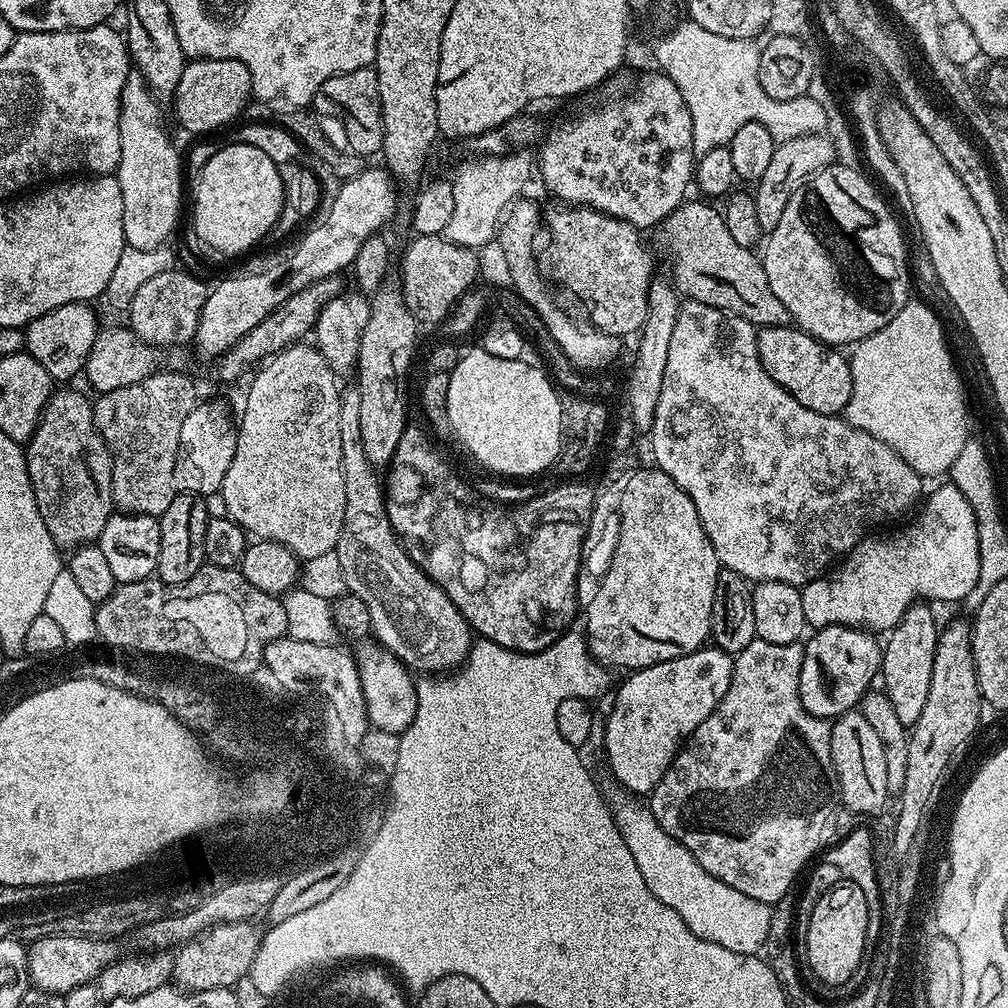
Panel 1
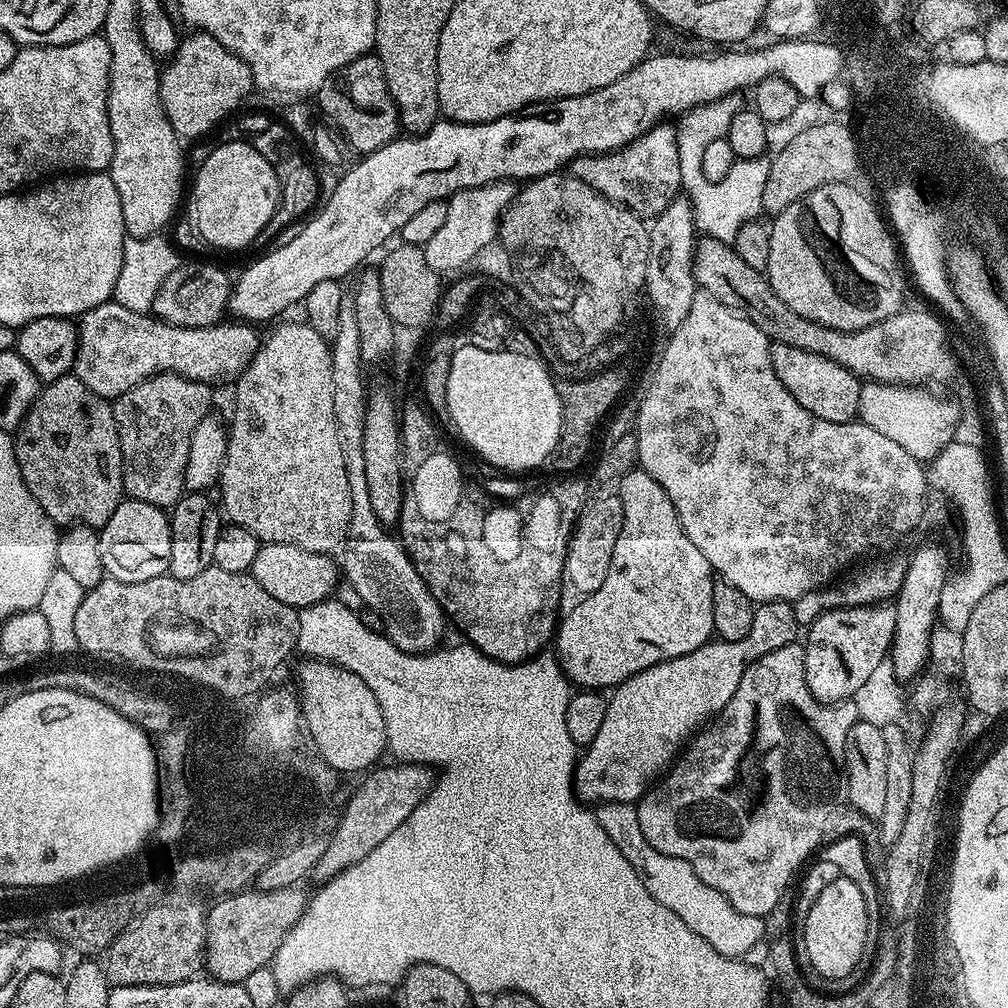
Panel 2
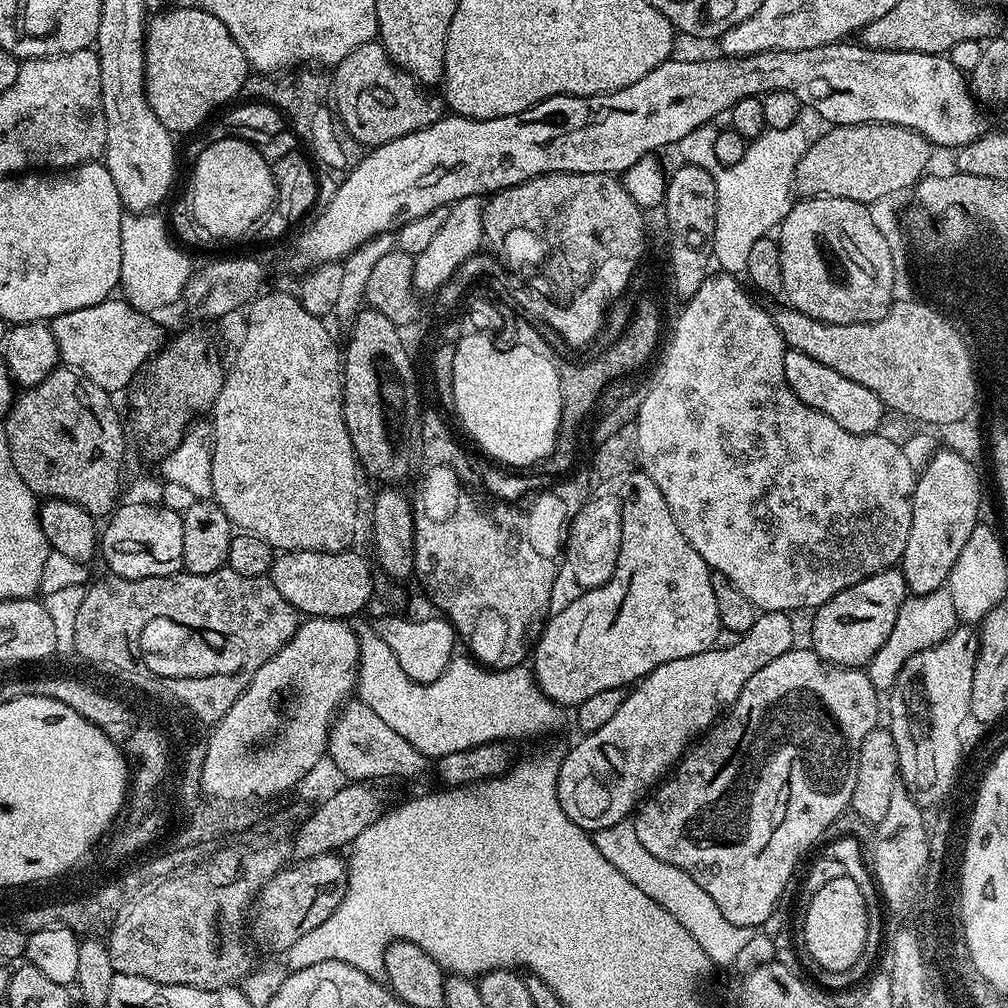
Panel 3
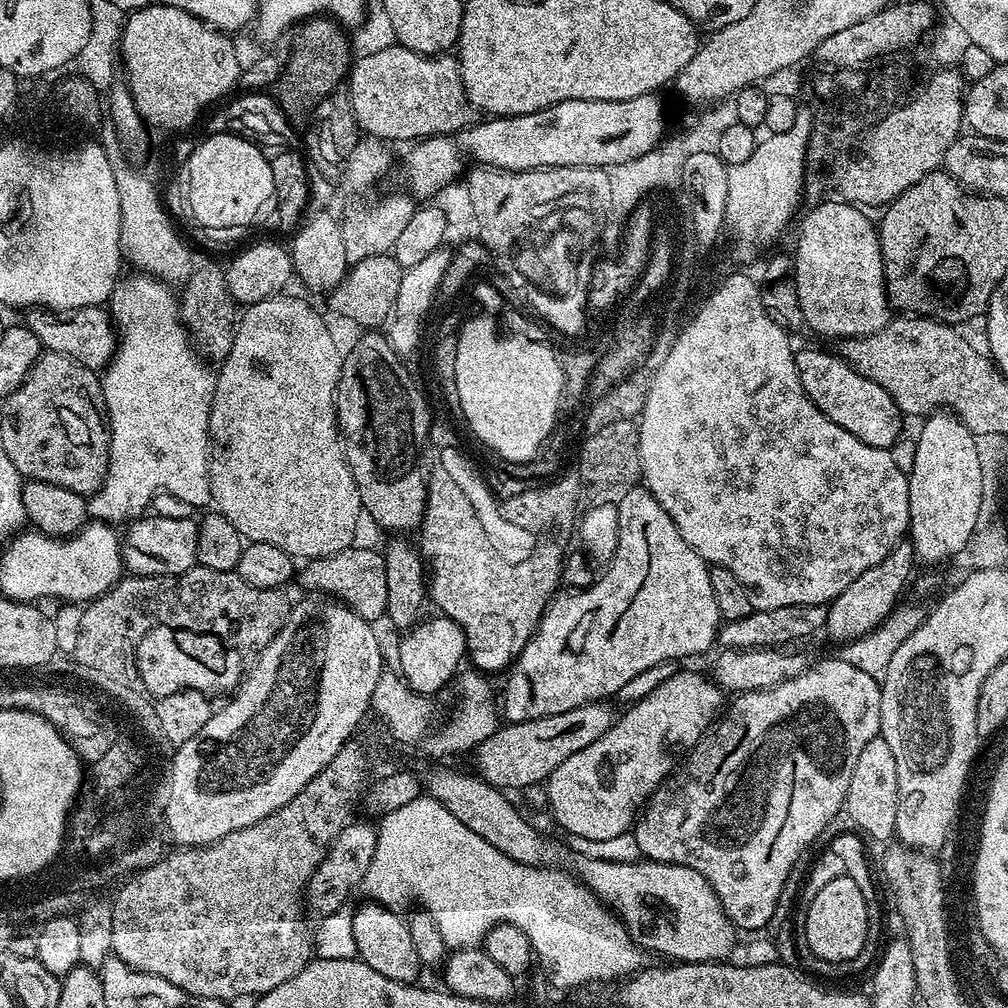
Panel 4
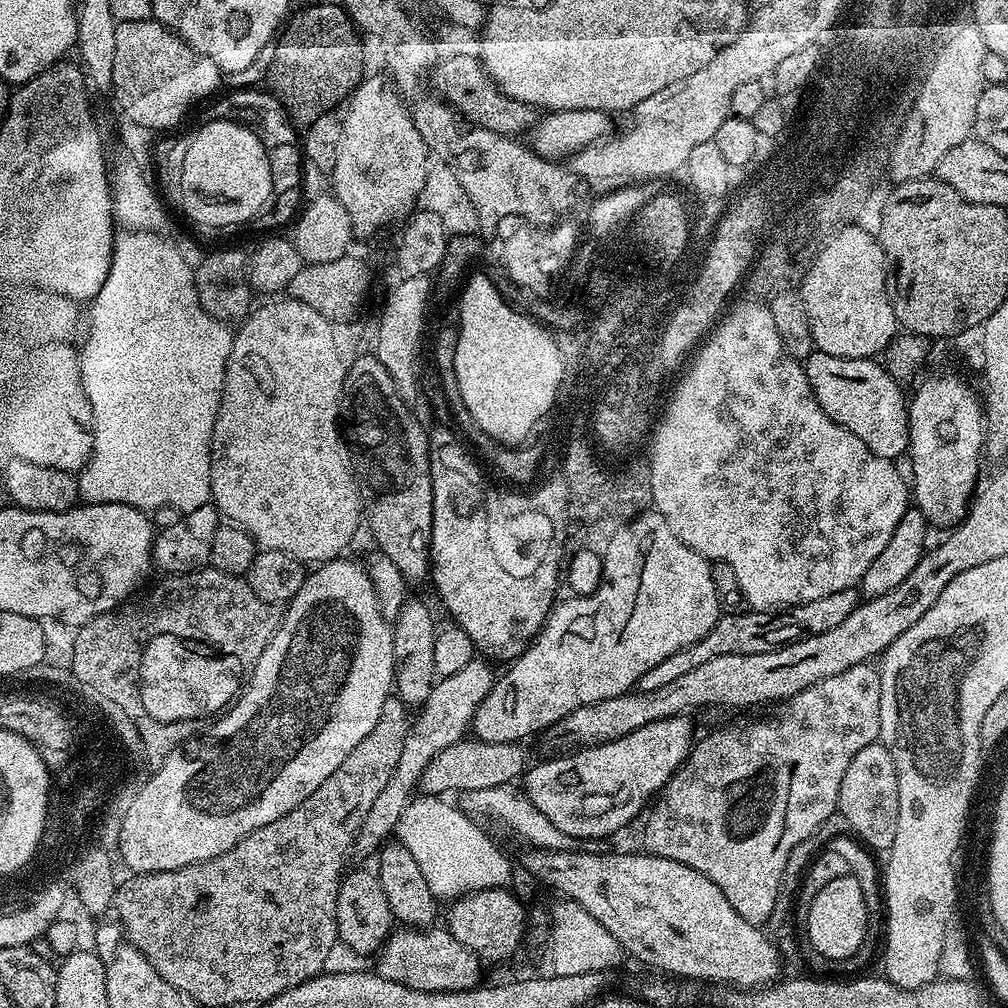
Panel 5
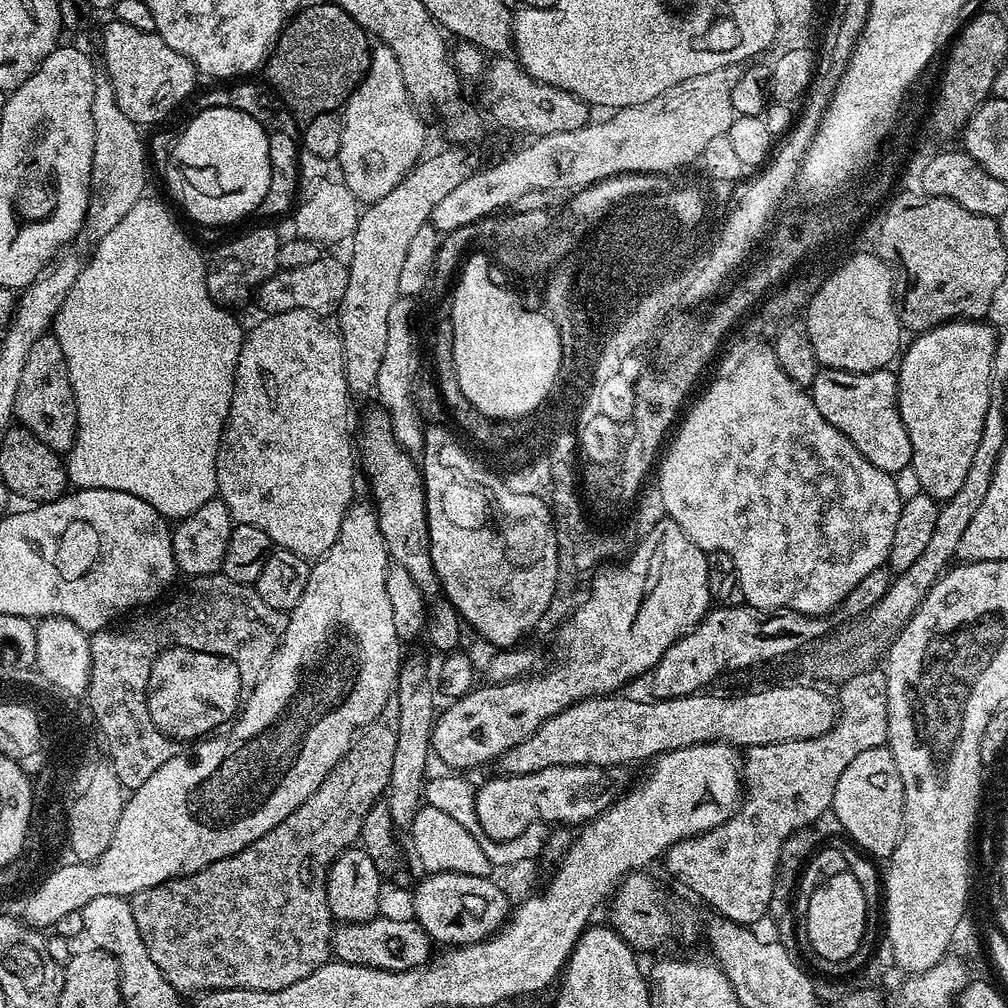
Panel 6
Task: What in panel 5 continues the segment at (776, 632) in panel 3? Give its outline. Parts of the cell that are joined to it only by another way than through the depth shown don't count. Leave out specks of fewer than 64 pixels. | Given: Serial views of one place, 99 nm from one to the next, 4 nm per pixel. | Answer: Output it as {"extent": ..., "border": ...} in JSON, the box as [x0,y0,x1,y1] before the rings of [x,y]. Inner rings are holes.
{"extent":[522,714,694,842],"border":[[[684,714],[662,718],[617,740],[581,747],[573,751],[576,752],[573,756],[560,756],[557,760],[544,760],[541,764],[533,763],[523,777],[522,787],[530,802],[534,802],[534,806],[538,806],[538,810],[542,810],[542,814],[550,818],[552,825],[562,830],[562,834],[570,834],[577,842],[605,838],[604,836],[610,835],[611,832],[626,827],[640,811],[643,813],[649,801],[687,761],[688,753],[694,747],[692,724],[687,719],[689,717]]]}

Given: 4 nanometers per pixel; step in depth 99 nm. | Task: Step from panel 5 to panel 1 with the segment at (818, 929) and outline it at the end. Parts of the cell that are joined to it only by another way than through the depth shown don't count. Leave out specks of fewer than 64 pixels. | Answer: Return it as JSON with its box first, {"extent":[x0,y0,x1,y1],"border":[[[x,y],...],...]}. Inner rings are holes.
{"extent":[802,882,867,986],"border":[[[841,882],[832,889],[827,890],[814,905],[813,913],[806,919],[808,929],[804,932],[804,946],[802,952],[808,956],[811,970],[824,983],[830,986],[838,986],[840,983],[849,981],[853,977],[862,962],[862,954],[866,946],[867,934],[867,906],[866,894],[857,884]]]}

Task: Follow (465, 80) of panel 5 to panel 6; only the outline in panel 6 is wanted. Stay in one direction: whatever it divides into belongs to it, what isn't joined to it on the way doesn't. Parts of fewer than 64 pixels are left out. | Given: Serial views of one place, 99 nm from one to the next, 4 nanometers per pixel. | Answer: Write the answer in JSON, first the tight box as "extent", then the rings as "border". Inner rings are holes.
{"extent":[478,58,590,138],"border":[[[508,58],[493,59],[496,61],[487,65],[482,76],[484,93],[478,99],[478,104],[491,123],[493,120],[498,127],[508,132],[525,132],[528,138],[562,134],[565,130],[582,130],[582,126],[590,123],[590,105],[582,98],[558,90],[546,82],[538,82],[515,59],[504,59]]]}

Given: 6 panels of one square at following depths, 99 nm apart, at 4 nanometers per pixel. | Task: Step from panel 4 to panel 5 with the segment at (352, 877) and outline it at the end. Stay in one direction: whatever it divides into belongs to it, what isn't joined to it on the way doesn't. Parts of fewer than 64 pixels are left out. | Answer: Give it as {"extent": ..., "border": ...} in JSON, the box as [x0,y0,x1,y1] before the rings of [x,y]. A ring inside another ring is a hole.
{"extent":[356,658,498,853],"border":[[[473,658],[462,670],[457,670],[449,676],[440,676],[433,683],[426,702],[419,707],[420,714],[417,718],[415,715],[408,729],[406,742],[402,742],[402,754],[398,758],[394,774],[390,774],[390,782],[382,786],[374,806],[370,806],[370,814],[366,814],[362,822],[360,833],[356,836],[357,849],[375,853],[395,833],[396,824],[402,818],[405,806],[414,799],[422,770],[430,766],[433,758],[442,754],[446,746],[456,744],[469,735],[478,706],[484,701],[486,694],[490,694],[493,684],[498,679],[497,673],[492,673],[491,667],[493,668],[493,665],[487,659]]]}

